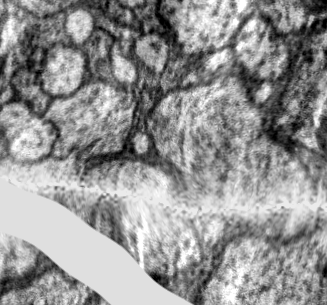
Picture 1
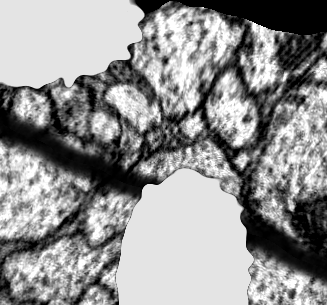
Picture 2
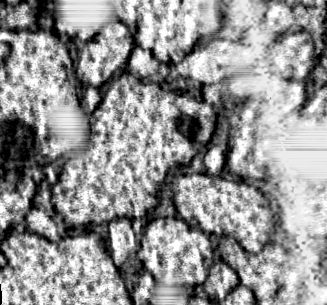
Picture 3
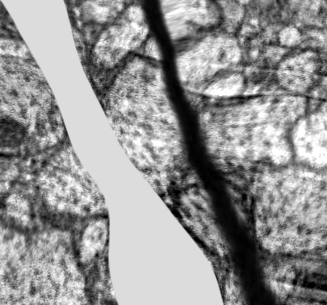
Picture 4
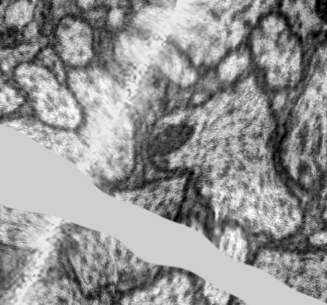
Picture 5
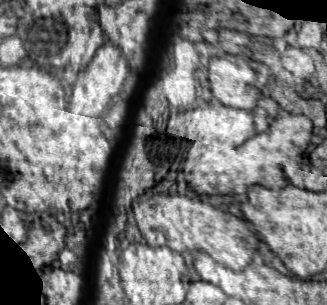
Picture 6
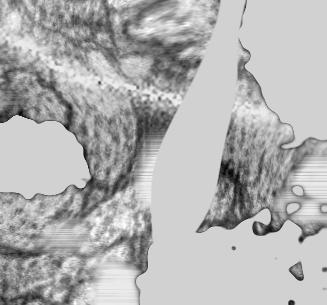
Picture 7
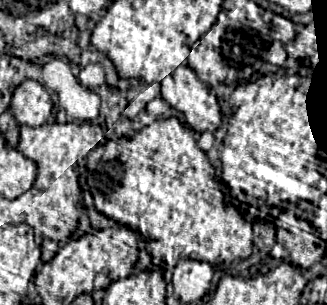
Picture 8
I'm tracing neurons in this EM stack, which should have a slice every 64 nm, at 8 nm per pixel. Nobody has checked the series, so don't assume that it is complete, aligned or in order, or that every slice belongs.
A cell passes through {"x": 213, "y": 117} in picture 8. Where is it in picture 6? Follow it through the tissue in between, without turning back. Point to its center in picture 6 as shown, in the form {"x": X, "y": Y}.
{"x": 95, "y": 87}

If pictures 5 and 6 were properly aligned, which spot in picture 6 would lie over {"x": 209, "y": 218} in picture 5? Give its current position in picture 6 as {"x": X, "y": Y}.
{"x": 117, "y": 245}

